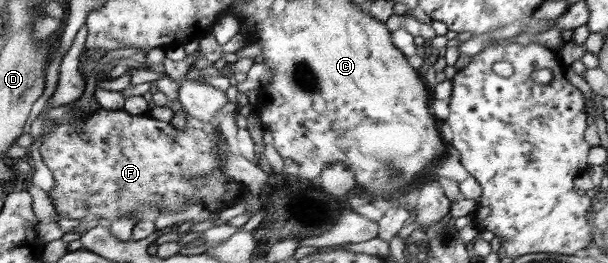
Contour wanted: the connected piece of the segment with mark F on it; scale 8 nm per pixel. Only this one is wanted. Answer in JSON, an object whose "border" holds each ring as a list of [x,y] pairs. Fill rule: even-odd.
{"border":[[[96,103],[86,114],[76,114],[60,120],[45,120],[45,127],[52,127],[40,145],[42,161],[54,177],[54,189],[48,193],[60,218],[84,219],[88,215],[98,217],[109,224],[123,215],[131,215],[137,221],[154,217],[165,209],[190,211],[201,207],[206,212],[220,213],[235,202],[242,201],[244,186],[226,177],[218,160],[218,131],[198,119],[186,115],[186,127],[178,131],[170,122],[158,121],[148,114],[129,115],[123,110],[108,110]],[[80,127],[82,133],[78,133]]]}

